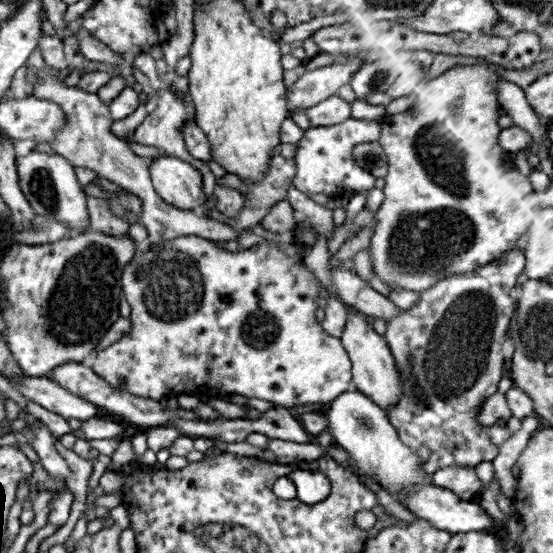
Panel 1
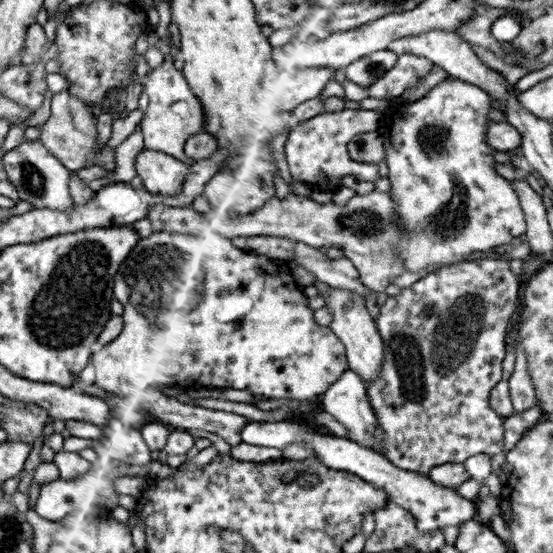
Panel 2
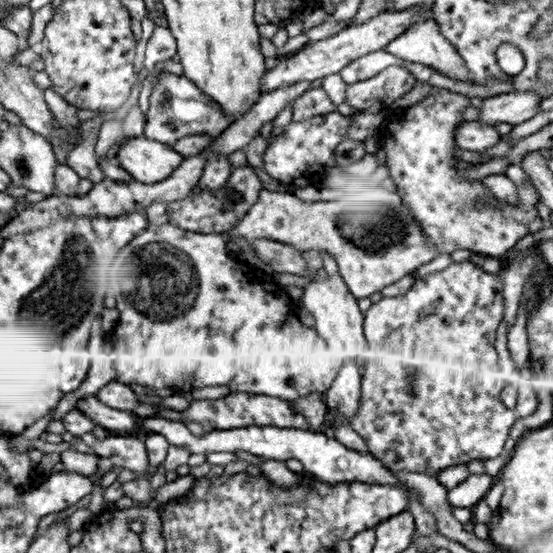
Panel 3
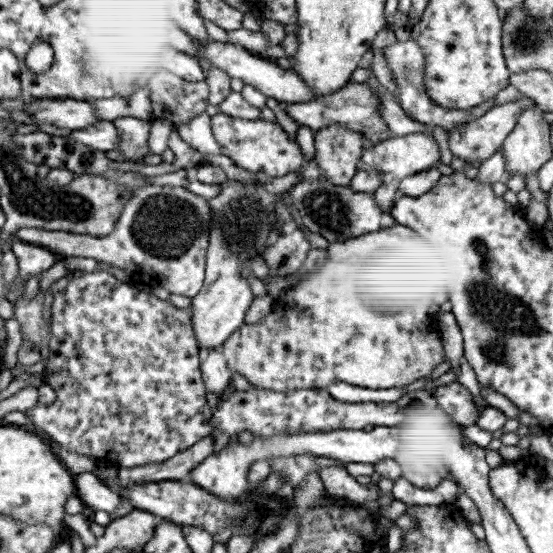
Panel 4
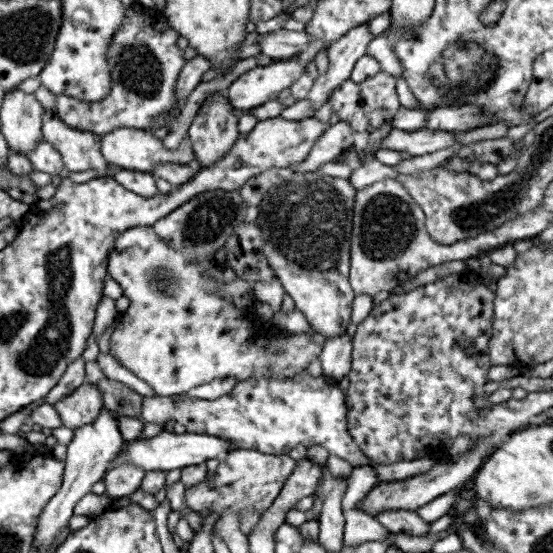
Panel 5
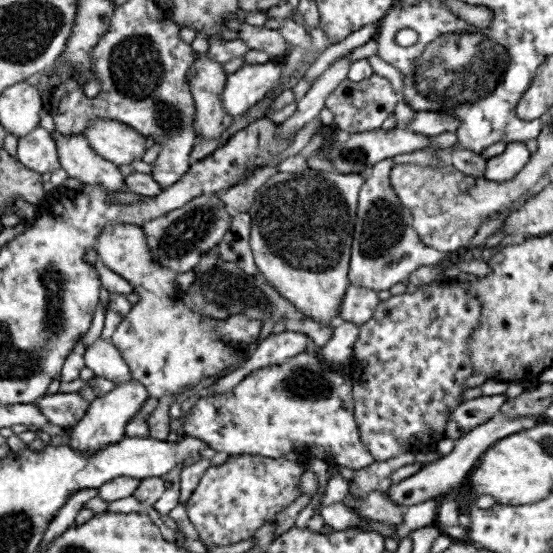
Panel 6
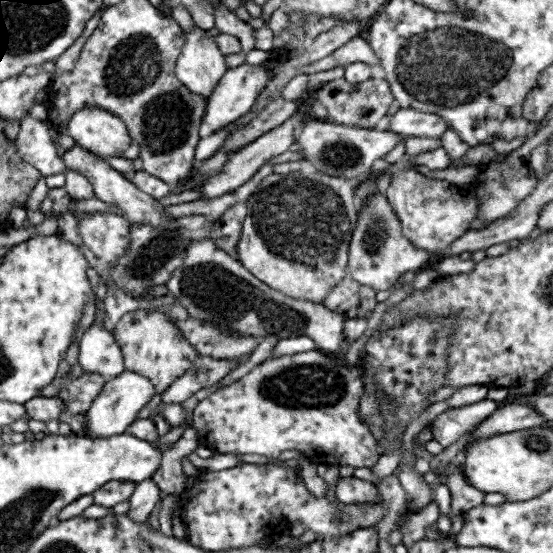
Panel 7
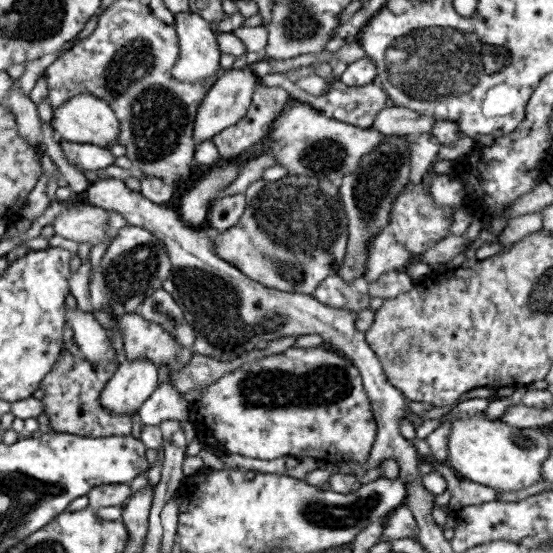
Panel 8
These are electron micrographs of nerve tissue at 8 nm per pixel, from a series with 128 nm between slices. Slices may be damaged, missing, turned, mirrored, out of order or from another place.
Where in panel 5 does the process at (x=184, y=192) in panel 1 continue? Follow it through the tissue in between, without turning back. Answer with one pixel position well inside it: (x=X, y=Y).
(x=133, y=150)

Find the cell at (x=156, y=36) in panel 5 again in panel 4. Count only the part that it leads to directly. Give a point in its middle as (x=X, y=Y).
(x=405, y=59)

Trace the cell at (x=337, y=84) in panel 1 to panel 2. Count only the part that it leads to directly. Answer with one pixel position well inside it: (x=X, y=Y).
(x=299, y=87)

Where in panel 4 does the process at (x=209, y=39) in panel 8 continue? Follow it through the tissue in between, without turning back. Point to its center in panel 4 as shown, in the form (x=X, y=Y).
(x=336, y=151)

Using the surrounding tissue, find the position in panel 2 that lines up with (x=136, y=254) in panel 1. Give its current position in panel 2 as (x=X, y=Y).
(x=131, y=254)

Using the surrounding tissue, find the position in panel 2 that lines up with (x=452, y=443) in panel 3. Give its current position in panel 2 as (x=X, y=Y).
(x=449, y=439)

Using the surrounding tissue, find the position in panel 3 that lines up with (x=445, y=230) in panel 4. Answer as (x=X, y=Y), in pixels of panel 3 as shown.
(x=102, y=230)

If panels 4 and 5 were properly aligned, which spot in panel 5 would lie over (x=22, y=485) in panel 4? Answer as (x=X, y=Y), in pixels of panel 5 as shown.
(x=530, y=485)

